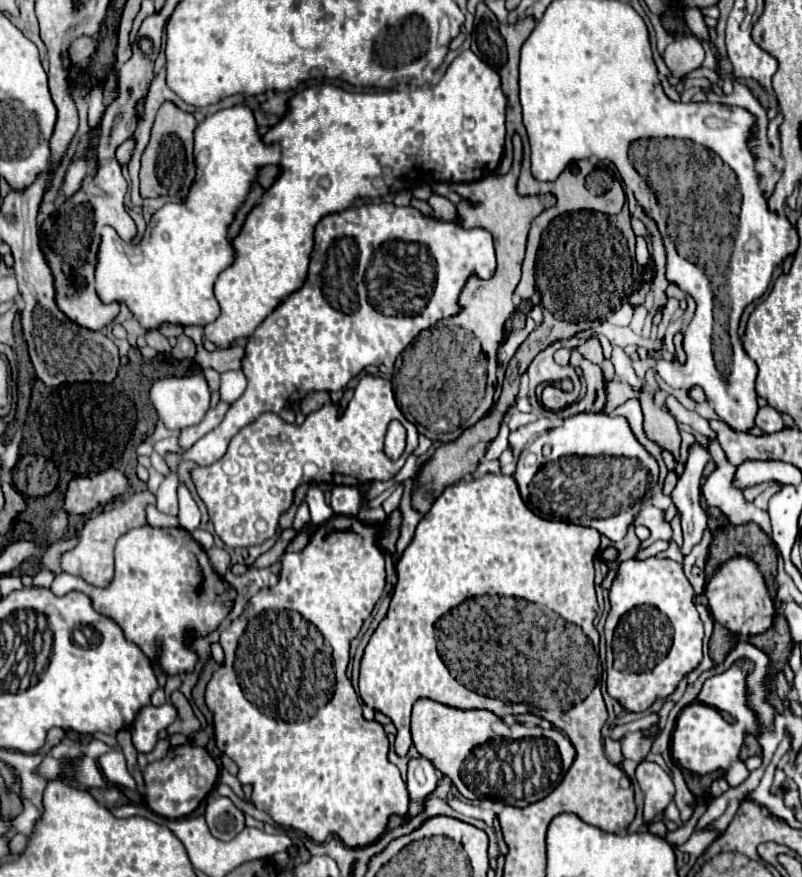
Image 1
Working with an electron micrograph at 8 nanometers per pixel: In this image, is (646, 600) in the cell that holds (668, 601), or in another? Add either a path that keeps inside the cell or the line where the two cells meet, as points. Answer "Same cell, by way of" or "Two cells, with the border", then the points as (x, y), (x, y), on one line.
Same cell, by way of (657, 599)

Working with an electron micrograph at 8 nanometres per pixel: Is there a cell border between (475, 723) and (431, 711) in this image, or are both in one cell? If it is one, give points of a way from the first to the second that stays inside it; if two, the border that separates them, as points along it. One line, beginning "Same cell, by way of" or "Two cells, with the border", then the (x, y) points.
Same cell, by way of (453, 716)

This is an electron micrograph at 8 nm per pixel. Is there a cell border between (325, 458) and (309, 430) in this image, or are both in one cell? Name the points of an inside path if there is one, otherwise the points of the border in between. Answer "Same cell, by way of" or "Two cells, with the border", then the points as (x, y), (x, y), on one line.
Same cell, by way of (318, 452)

